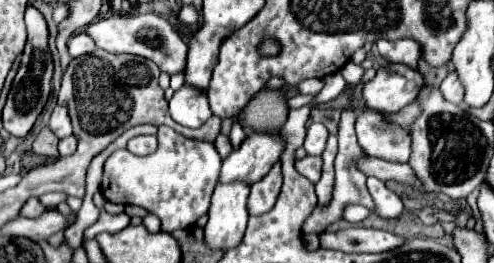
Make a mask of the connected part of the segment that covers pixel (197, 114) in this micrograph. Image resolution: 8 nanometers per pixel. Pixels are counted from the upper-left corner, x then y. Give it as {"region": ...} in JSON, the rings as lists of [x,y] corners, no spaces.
{"region":[[[183,86],[173,94],[169,102],[169,112],[175,122],[187,128],[199,128],[213,116],[207,102],[207,94],[191,86]]]}

